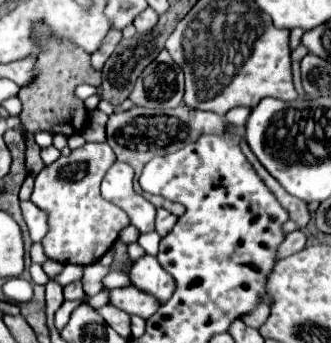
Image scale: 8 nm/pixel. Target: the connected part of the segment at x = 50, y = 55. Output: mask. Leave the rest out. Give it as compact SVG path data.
M56 43L56 45L46 45L44 53L36 59L36 63L38 63L36 77L18 91L18 97L22 101L22 111L18 115L20 125L26 127L26 133L48 131L52 135L62 133L66 137L80 133L88 121L88 111L84 103L76 99L74 89L80 83L100 85L100 73L92 69L90 55L76 45Z

